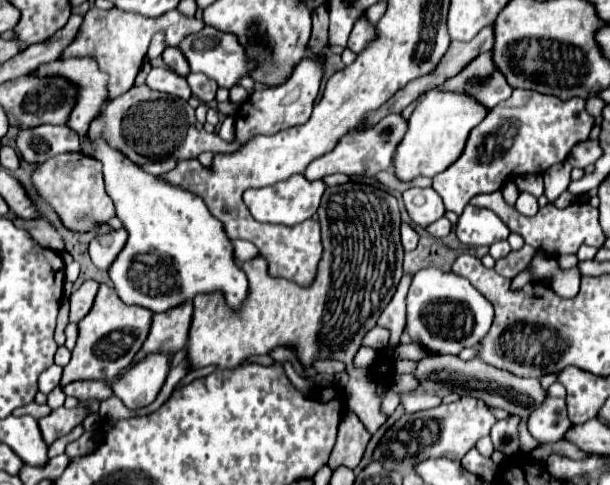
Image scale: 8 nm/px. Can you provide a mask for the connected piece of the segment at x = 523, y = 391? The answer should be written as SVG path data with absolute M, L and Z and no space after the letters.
M428 354L422 360L418 360L414 376L420 382L418 388L422 388L430 394L436 394L438 390L458 392L460 396L468 394L474 398L482 398L488 406L498 406L498 408L504 408L506 412L518 414L521 419L519 424L520 447L524 448L524 452L530 452L534 446L538 446L538 442L526 430L526 418L546 398L546 390L540 386L540 382L536 378L518 378L518 376L510 374L508 370L494 368L478 358L464 362L458 356L442 356L442 354Z

